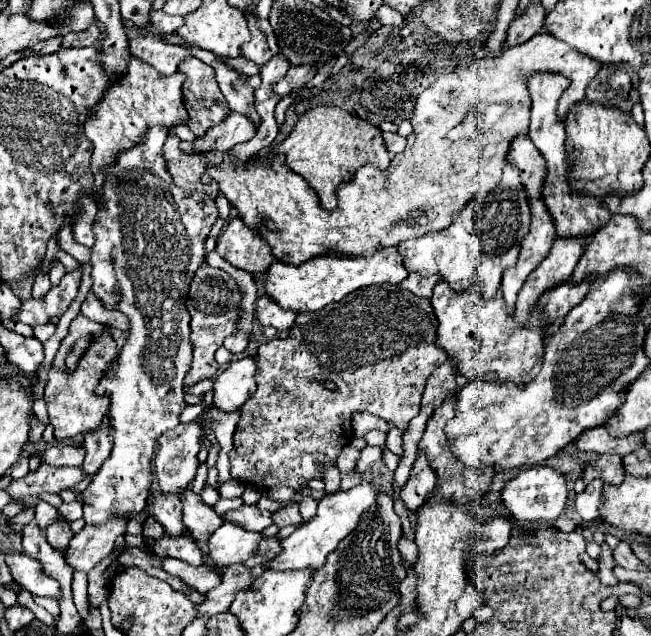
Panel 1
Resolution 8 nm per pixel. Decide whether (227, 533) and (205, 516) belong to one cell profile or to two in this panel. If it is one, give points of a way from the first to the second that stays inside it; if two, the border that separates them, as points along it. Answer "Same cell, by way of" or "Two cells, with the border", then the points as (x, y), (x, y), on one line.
Two cells, with the border (214, 566), (212, 560), (210, 560), (208, 556), (208, 540), (209, 537), (218, 528), (220, 528), (224, 520)

